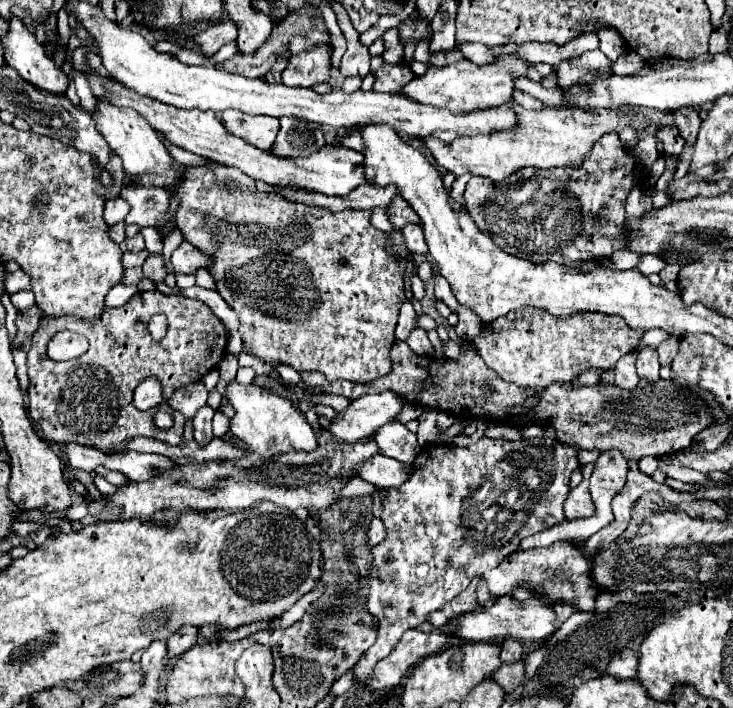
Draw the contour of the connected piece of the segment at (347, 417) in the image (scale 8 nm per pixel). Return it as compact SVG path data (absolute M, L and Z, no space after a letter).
M397 392L365 394L351 402L331 424L331 434L345 442L359 442L373 436L385 422L395 420L405 408L405 398Z

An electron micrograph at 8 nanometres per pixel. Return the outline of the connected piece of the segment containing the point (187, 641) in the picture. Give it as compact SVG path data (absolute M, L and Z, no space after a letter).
M181 626L179 632L173 632L167 640L167 648L169 648L167 656L179 656L181 652L189 650L195 644L197 630L199 630L197 626Z

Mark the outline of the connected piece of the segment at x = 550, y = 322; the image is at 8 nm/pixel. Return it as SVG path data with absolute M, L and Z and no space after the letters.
M519 308L483 326L473 344L485 364L505 382L531 392L543 392L549 384L571 382L585 370L613 368L621 356L637 348L643 333L630 328L618 315L585 312L561 318L549 316L549 312L541 312L539 308Z

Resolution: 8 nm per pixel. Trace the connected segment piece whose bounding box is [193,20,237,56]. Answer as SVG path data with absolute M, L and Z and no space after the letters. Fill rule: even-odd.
M225 20L221 24L213 24L205 32L199 32L193 40L201 46L205 56L213 56L223 44L237 40L237 24L233 24L231 20Z

